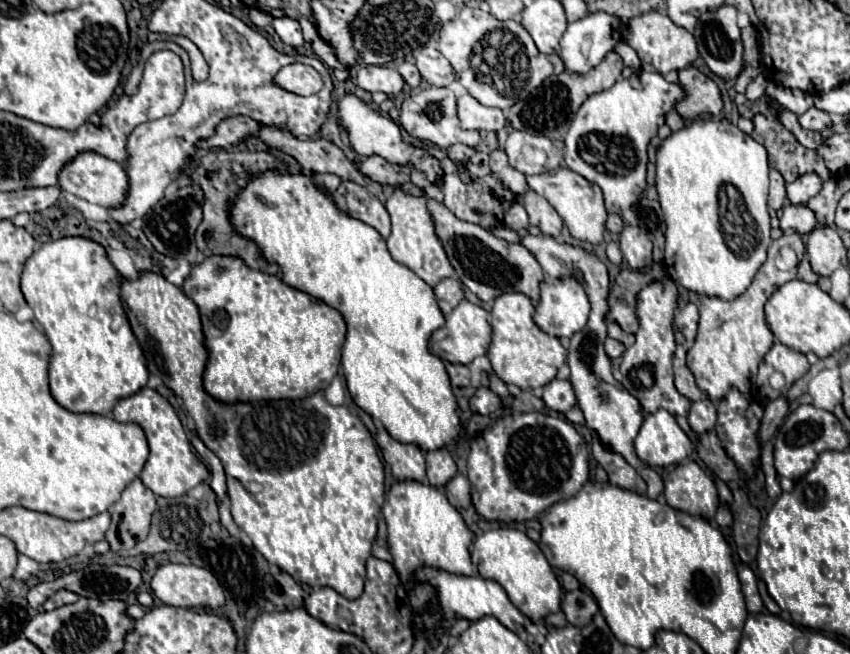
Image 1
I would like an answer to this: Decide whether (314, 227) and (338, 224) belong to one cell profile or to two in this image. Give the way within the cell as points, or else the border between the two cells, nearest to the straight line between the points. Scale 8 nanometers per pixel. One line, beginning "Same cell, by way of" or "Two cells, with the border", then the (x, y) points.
Same cell, by way of (335, 230)

